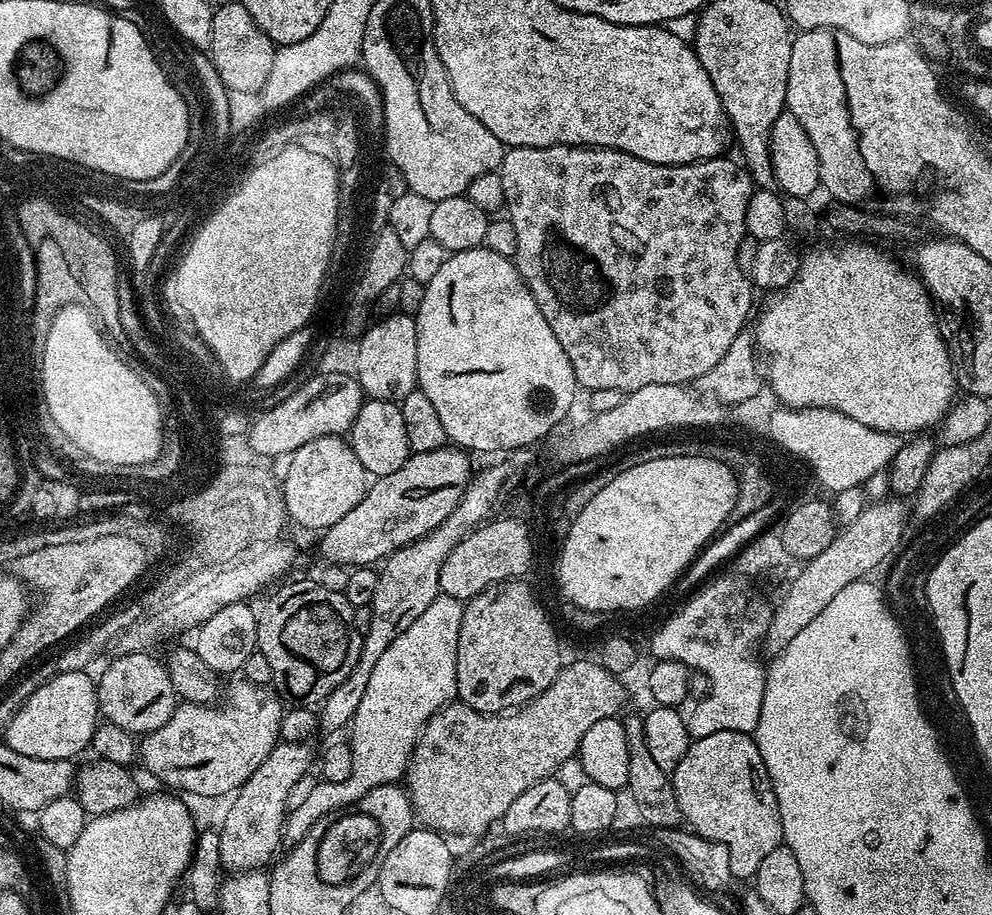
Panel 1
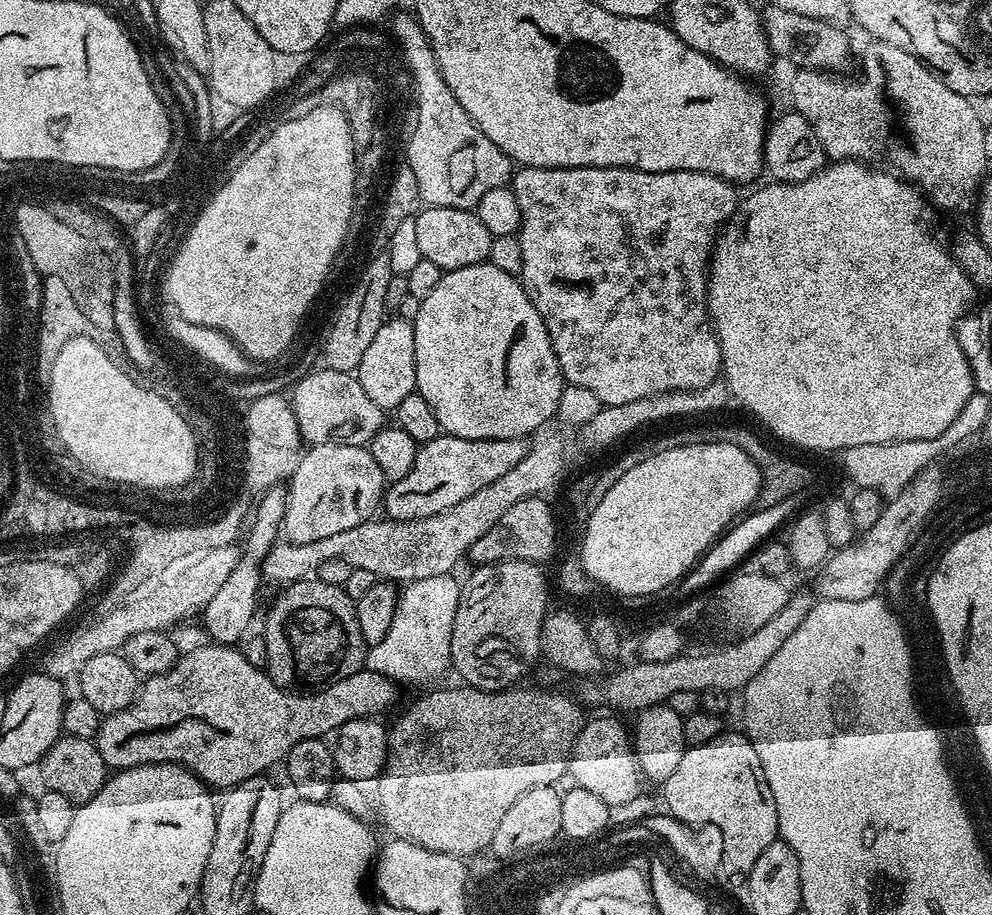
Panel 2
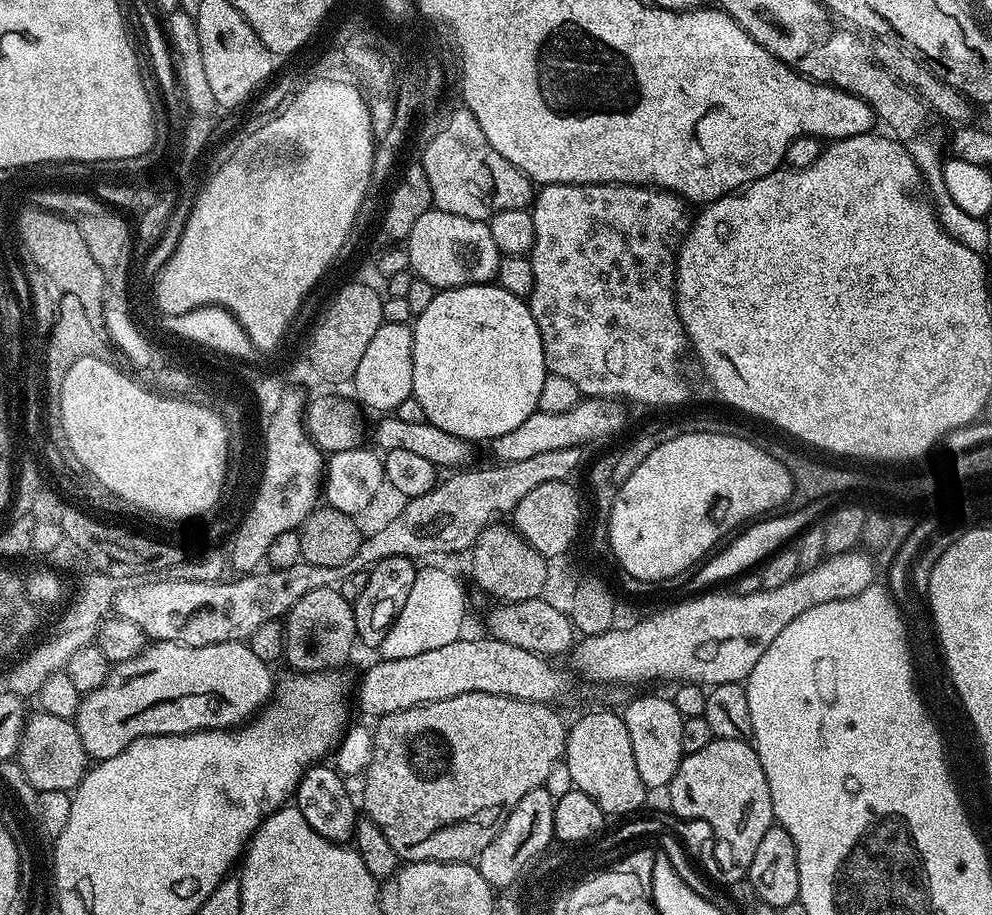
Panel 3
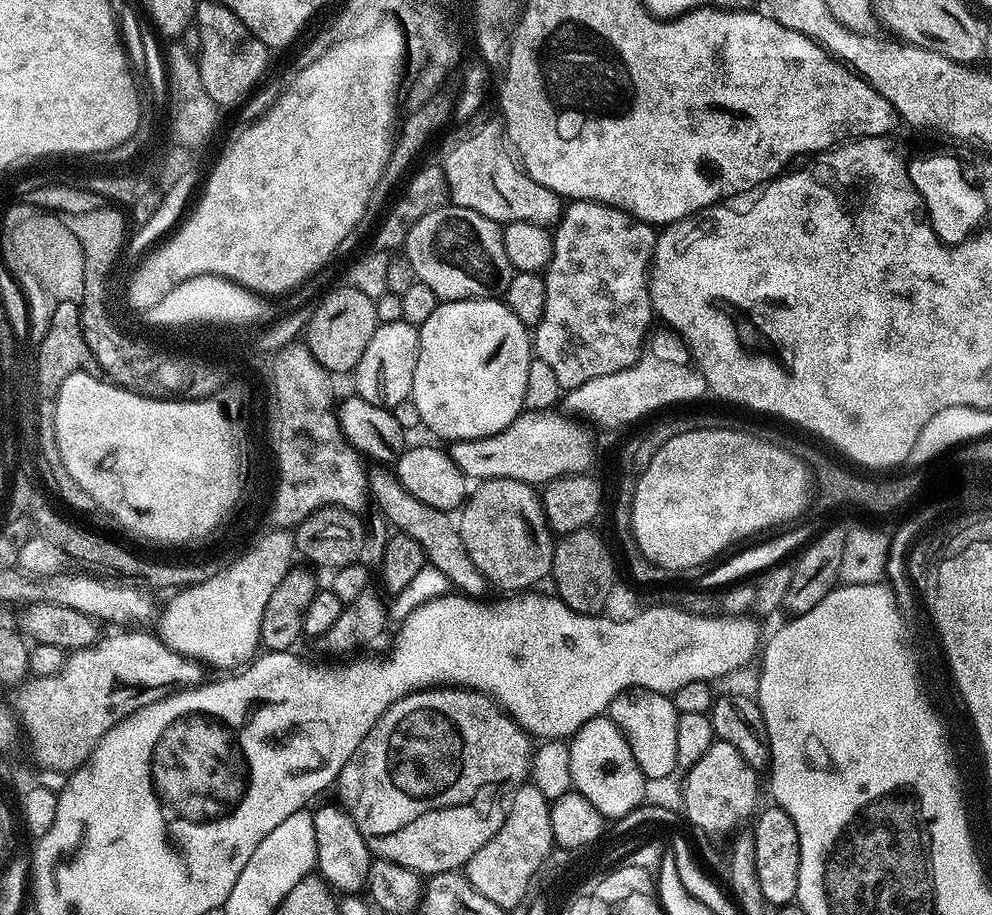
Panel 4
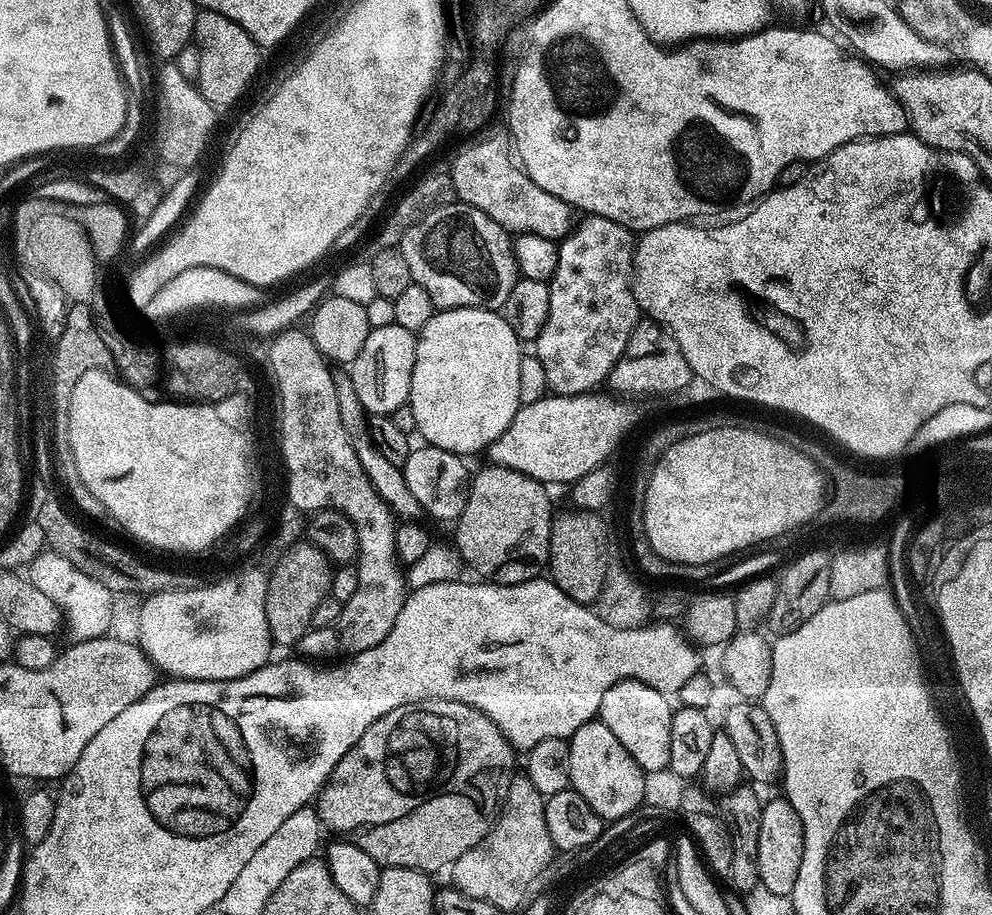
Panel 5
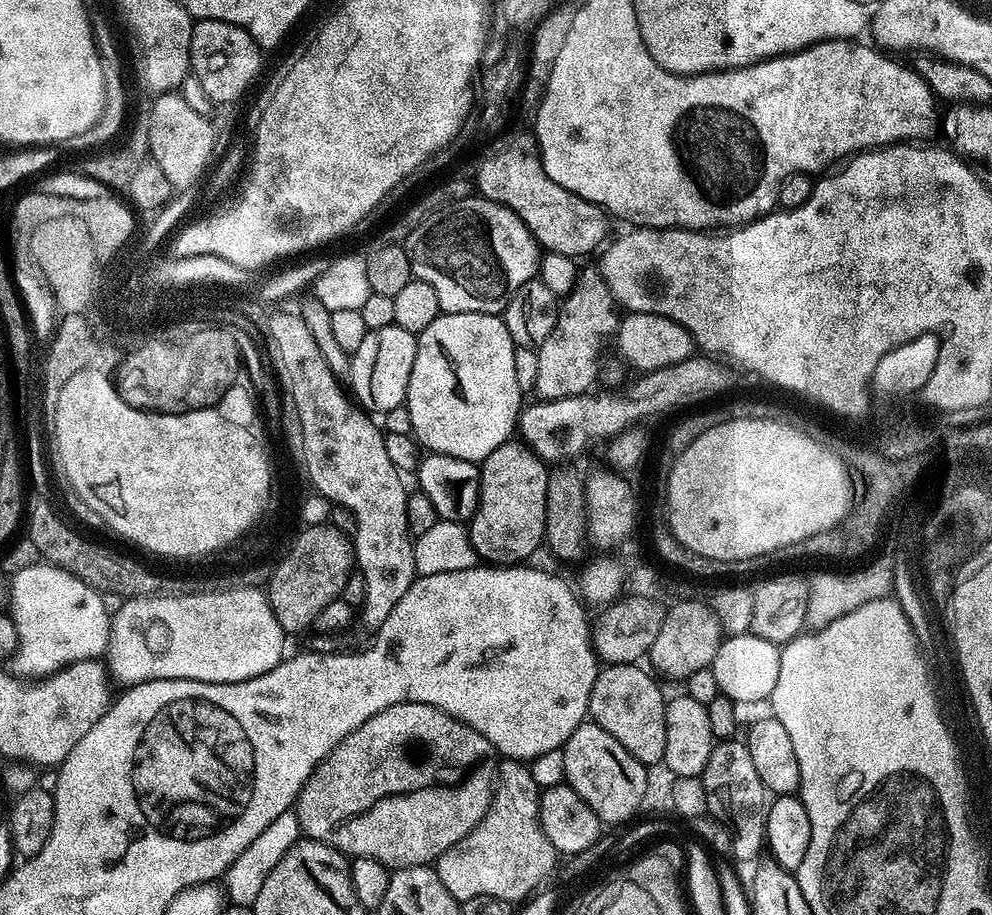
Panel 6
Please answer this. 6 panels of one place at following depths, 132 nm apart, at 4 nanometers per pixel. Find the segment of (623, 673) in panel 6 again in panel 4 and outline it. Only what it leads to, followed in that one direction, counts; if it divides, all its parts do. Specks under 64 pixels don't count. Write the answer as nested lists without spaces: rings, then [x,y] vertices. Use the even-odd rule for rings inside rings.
[[[628,688],[610,702],[606,715],[628,739],[634,762],[638,762],[638,770],[642,770],[645,781],[666,778],[677,771],[678,713],[671,695],[649,688]]]

